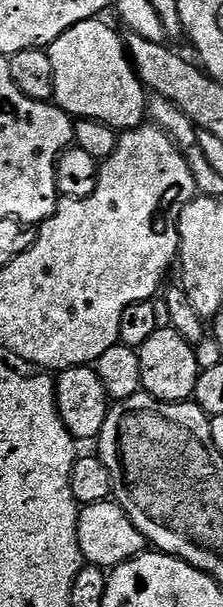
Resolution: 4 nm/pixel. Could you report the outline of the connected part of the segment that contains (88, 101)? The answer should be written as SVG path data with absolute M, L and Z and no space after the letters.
M96 18L81 22L65 30L65 34L61 34L61 38L54 40L50 48L46 49L53 62L53 86L55 87L53 100L72 118L99 120L116 130L137 128L144 123L147 115L149 92L129 59L124 37L122 35L119 37L105 21L106 19Z

